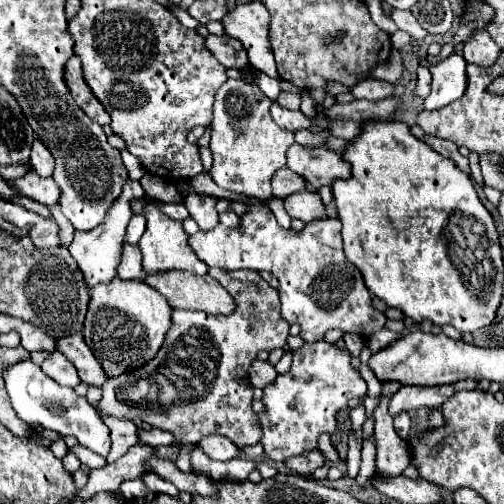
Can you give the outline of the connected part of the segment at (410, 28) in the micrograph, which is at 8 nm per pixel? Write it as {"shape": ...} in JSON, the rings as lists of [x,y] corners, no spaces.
{"shape":[[[393,8],[391,10],[391,20],[399,26],[399,30],[409,32],[413,40],[421,40],[421,38],[427,36],[427,32],[419,26],[419,22],[413,18],[413,14],[409,10],[397,10],[397,8]]]}

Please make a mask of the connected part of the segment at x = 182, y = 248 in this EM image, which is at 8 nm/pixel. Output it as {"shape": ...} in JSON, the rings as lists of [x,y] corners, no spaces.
{"shape":[[[147,200],[143,206],[143,216],[147,220],[147,230],[143,238],[139,240],[139,248],[143,252],[143,270],[145,274],[155,274],[155,272],[165,272],[165,270],[191,270],[195,274],[207,274],[207,264],[187,248],[187,234],[183,232],[181,222],[171,220],[167,214],[161,212],[159,204],[155,200]]]}

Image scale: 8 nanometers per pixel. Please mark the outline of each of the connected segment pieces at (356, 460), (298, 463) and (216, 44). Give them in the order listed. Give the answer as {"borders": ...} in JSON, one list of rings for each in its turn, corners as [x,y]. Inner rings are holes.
{"borders":[[[[349,434],[349,454],[345,462],[347,462],[347,476],[355,480],[361,464],[361,440],[357,440],[353,434]]],[[[317,450],[317,452],[311,452],[309,456],[295,456],[295,458],[287,460],[287,466],[289,466],[291,470],[295,470],[297,474],[311,476],[315,468],[323,466],[323,458],[321,458],[321,456],[323,456],[323,454],[321,454],[319,450]],[[317,458],[319,458],[319,464],[315,464],[315,460],[317,460]]],[[[207,36],[207,48],[225,68],[247,68],[247,52],[243,52],[239,40],[231,40],[229,36]]]]}

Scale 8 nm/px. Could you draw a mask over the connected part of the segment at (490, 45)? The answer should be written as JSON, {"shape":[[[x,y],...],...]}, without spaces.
{"shape":[[[487,30],[475,32],[475,36],[471,40],[467,40],[467,44],[463,44],[463,58],[469,64],[491,66],[497,60],[499,52],[501,52],[501,48],[491,40]]]}

